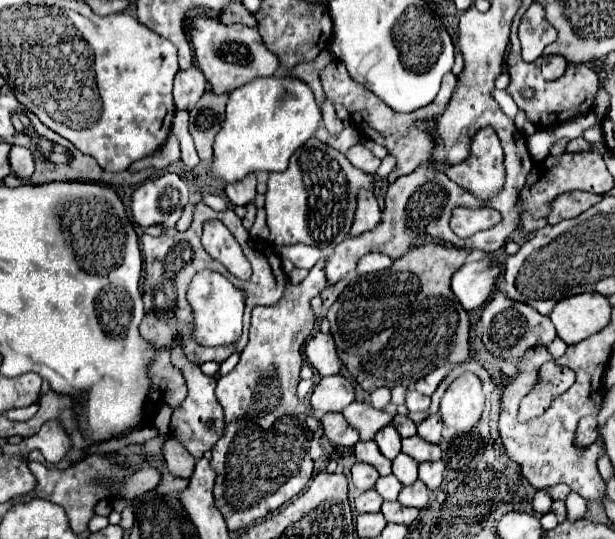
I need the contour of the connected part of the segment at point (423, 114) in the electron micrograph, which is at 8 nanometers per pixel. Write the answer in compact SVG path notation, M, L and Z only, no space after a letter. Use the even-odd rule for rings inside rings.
M331 60L323 70L321 70L321 84L323 84L323 90L325 90L325 96L331 98L333 102L341 102L351 118L363 118L363 132L375 140L377 144L385 146L389 150L391 156L395 156L397 160L397 166L393 168L393 172L387 176L387 182L393 182L395 178L403 176L403 174L409 174L413 172L417 166L425 164L431 160L431 154L433 154L433 134L431 134L431 124L435 120L435 116L441 116L441 112L445 110L447 106L447 100L451 98L455 86L457 86L457 78L449 72L443 76L441 80L441 90L437 94L437 98L427 104L427 108L419 108L415 112L407 112L407 114L401 114L401 112L395 112L391 108L387 108L387 104L383 104L383 100L379 100L371 90L363 88L361 84L357 84L355 80L351 80L345 64L341 60ZM415 120L427 120L425 126L419 126L415 128Z

